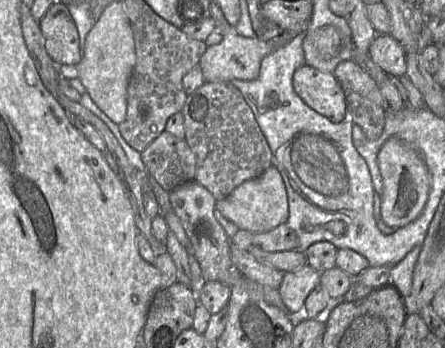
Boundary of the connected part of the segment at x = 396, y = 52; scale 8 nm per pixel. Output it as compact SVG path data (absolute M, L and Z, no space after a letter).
M377 34L369 47L369 56L389 77L406 74L406 51L390 34Z

